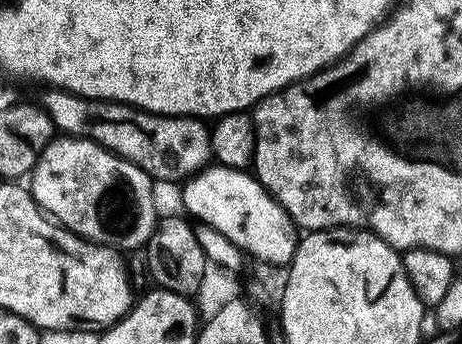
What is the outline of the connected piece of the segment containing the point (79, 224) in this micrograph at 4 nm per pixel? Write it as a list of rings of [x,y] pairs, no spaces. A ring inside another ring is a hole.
[[[52,138],[51,144],[39,154],[39,160],[31,168],[30,179],[31,196],[44,212],[68,231],[76,232],[93,243],[132,243],[133,246],[142,248],[153,233],[157,214],[155,215],[155,195],[151,192],[151,176],[146,175],[140,167],[133,165],[129,160],[105,150],[98,143],[92,143],[90,139]]]

